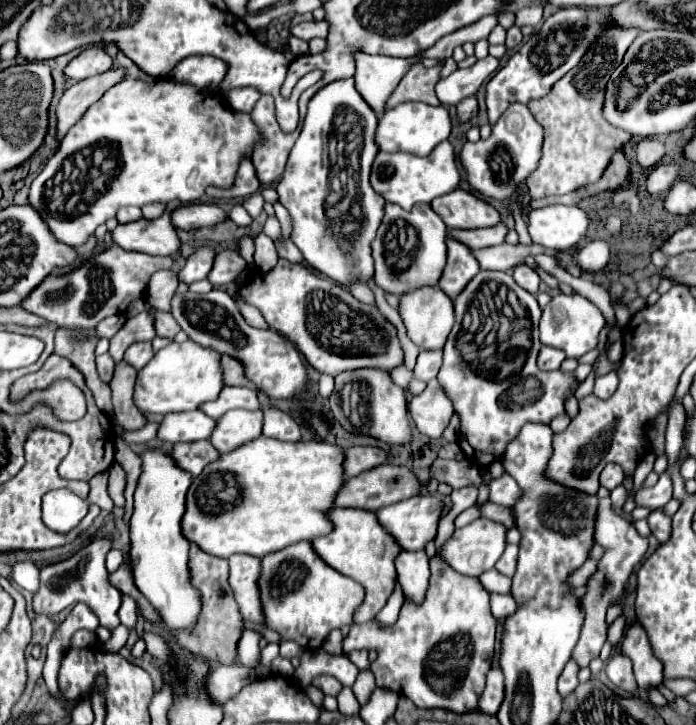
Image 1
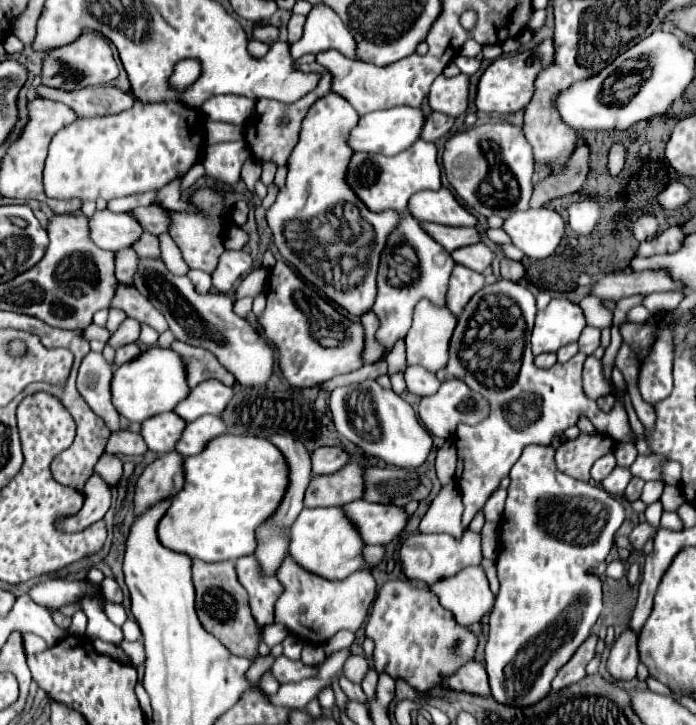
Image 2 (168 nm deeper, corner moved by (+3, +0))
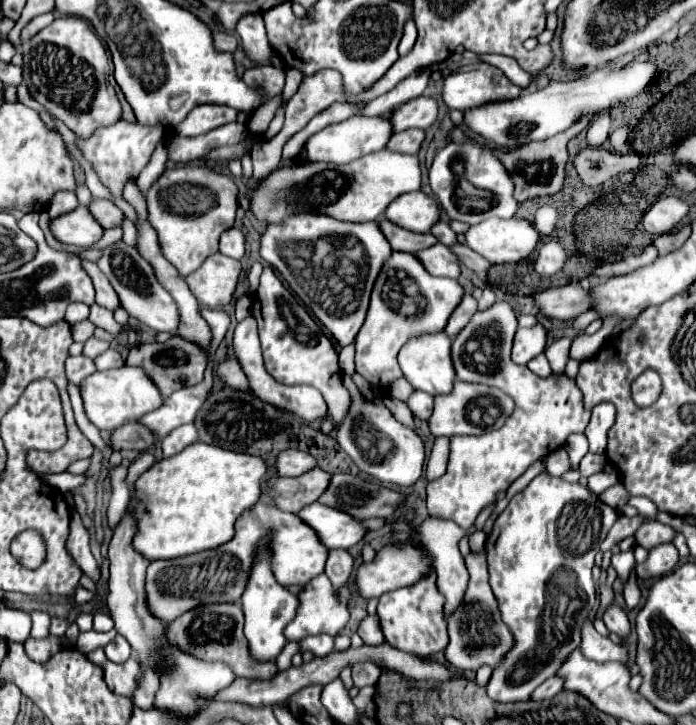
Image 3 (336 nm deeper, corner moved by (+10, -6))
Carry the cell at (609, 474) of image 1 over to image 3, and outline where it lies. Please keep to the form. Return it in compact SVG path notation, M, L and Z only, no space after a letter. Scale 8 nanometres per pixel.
M587 453L581 463L579 463L579 473L581 477L591 477L595 473L601 473L607 465L607 457L605 455L595 455L595 453Z

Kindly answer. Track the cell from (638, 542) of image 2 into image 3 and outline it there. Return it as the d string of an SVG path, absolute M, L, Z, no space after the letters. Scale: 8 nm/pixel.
M649 521L649 523L645 523L637 529L635 539L637 539L637 545L641 545L645 549L651 549L651 547L655 547L655 543L671 541L673 539L673 529L659 523L659 521Z

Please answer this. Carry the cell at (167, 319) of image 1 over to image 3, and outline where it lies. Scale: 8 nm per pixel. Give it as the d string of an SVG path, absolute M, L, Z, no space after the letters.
M83 261L83 267L85 267L85 271L89 273L89 277L93 279L95 293L97 293L97 297L95 297L97 305L101 305L101 307L105 307L105 309L109 309L109 311L115 313L115 311L121 307L121 301L119 301L119 295L115 293L115 289L111 287L109 279L101 273L101 269L99 269L95 263Z

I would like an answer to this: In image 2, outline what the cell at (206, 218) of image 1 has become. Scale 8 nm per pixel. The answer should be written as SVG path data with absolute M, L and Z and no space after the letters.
M148 205L148 207L136 207L132 211L132 215L140 221L142 229L152 233L152 235L160 235L164 231L168 231L168 213L164 207L160 205Z

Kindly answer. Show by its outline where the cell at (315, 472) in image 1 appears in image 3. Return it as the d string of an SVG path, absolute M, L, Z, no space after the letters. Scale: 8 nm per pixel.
M203 441L191 443L181 455L161 459L135 481L133 491L143 491L135 547L147 559L157 561L195 555L229 543L235 537L235 521L259 501L263 475L263 457L227 451Z

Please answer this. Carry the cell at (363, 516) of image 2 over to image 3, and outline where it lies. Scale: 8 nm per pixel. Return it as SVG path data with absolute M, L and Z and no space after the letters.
M313 503L297 515L305 519L305 523L309 523L317 535L321 535L321 541L329 549L351 549L367 535L365 523L361 519L347 515L337 507Z

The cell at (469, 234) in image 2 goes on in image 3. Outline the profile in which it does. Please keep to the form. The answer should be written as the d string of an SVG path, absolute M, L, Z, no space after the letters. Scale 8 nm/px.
M379 219L381 223L381 231L385 231L385 237L389 239L391 247L395 251L409 251L409 253L417 253L425 247L431 247L437 243L437 237L431 233L413 233L407 231L395 223L389 223L387 219Z

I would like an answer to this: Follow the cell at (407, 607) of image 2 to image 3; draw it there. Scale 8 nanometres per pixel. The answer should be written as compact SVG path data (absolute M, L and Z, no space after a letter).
M377 613L365 617L361 621L359 629L357 629L357 633L359 633L359 637L363 639L365 645L381 645L381 643L385 643L385 635L381 631L381 623L379 623L377 617L379 617Z

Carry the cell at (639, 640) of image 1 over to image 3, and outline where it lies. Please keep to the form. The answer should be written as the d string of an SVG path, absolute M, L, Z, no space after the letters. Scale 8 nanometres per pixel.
M659 543L657 547L649 549L647 559L637 565L637 575L641 579L655 579L675 569L677 563L679 563L677 547L673 543Z

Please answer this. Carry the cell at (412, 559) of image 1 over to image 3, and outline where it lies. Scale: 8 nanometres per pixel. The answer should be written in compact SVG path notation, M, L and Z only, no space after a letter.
M329 551L325 573L329 575L335 587L347 583L353 575L353 569L355 569L355 557L349 551Z

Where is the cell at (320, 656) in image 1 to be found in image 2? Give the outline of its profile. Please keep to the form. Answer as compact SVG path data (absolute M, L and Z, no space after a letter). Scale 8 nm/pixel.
M350 655L344 663L342 673L352 681L352 683L362 683L366 671L368 671L368 659L364 655Z

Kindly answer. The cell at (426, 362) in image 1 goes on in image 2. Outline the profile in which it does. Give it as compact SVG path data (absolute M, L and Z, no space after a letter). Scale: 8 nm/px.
M408 367L404 377L406 377L408 391L418 397L428 397L428 395L436 393L440 387L440 381L430 371L426 371L422 367Z

